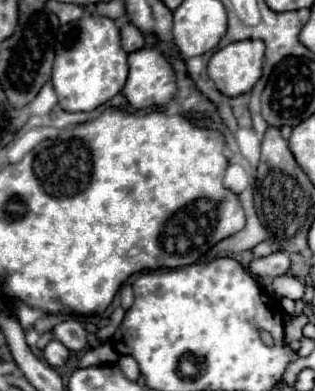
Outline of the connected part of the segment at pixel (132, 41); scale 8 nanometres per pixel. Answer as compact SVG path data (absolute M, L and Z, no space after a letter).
M125 21L121 27L119 27L119 33L121 33L121 45L127 53L131 51L137 51L145 45L145 39L143 39L143 33L131 23L131 21Z

